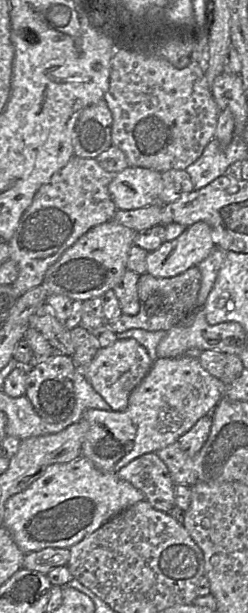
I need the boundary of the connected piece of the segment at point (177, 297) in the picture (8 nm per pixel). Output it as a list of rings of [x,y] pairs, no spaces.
[[[190,267],[187,271],[171,278],[156,278],[144,273],[140,275],[138,282],[139,313],[136,315],[121,314],[117,320],[106,321],[105,324],[115,334],[130,329],[168,331],[184,322],[196,310],[200,286],[201,273],[197,267]]]

